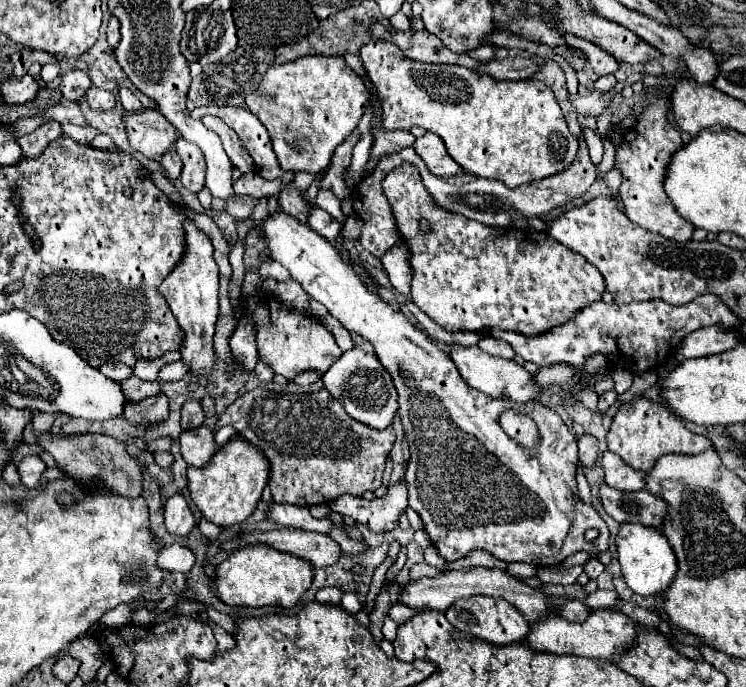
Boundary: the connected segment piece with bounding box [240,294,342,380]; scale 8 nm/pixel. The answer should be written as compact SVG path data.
M244 294L240 296L240 304L242 314L252 314L254 320L258 360L268 364L274 370L274 374L280 374L288 380L306 370L318 370L324 374L342 356L342 350L336 346L332 332L320 320L284 306L276 296L266 294L252 302L252 296Z

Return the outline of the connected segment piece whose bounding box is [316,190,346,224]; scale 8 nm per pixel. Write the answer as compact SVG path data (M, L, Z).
M320 190L318 196L316 196L316 204L320 204L320 208L324 208L326 212L330 212L340 224L345 224L346 216L342 212L341 202L332 192Z

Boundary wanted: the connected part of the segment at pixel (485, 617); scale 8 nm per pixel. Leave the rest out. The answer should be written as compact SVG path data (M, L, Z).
M486 596L456 600L446 610L446 620L454 628L458 628L470 636L476 636L488 644L494 644L494 646L506 646L506 644L522 642L530 634L530 628L528 628L530 624L522 618L522 614L512 604L508 604L506 600L494 600L494 598L486 598Z

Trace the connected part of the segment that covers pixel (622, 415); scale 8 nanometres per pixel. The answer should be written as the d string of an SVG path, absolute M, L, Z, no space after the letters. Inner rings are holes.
M638 396L632 402L620 406L608 432L608 450L616 452L628 466L644 472L648 472L662 454L700 454L708 448L712 448L712 442L706 436L690 432L684 422L676 418L666 406L644 396Z

